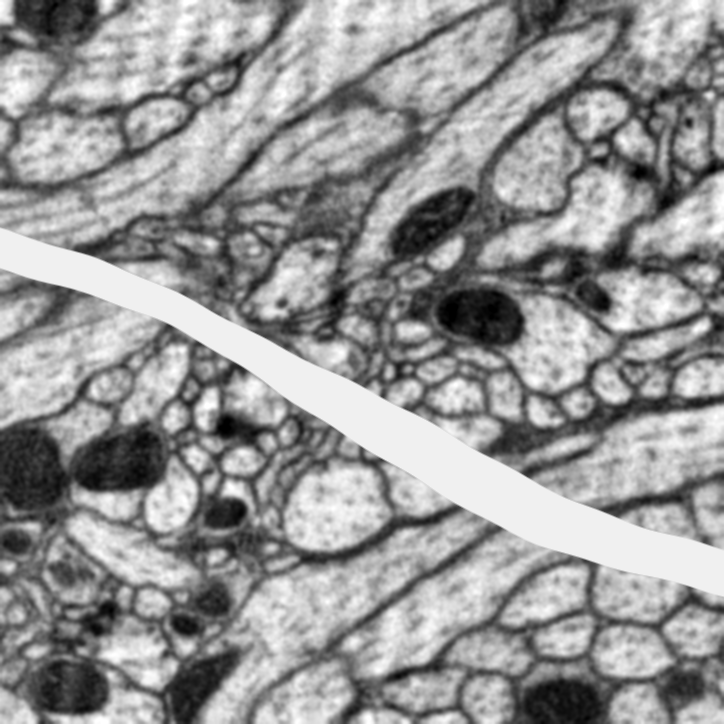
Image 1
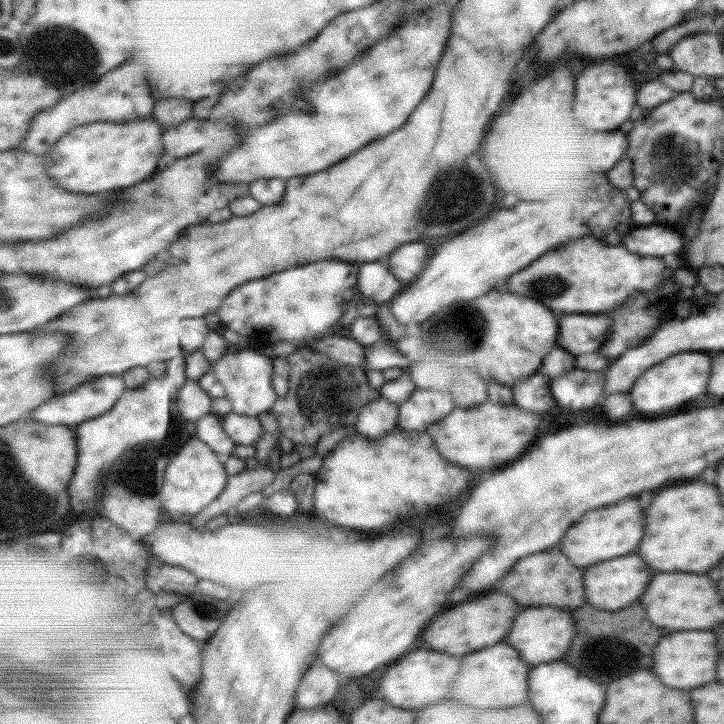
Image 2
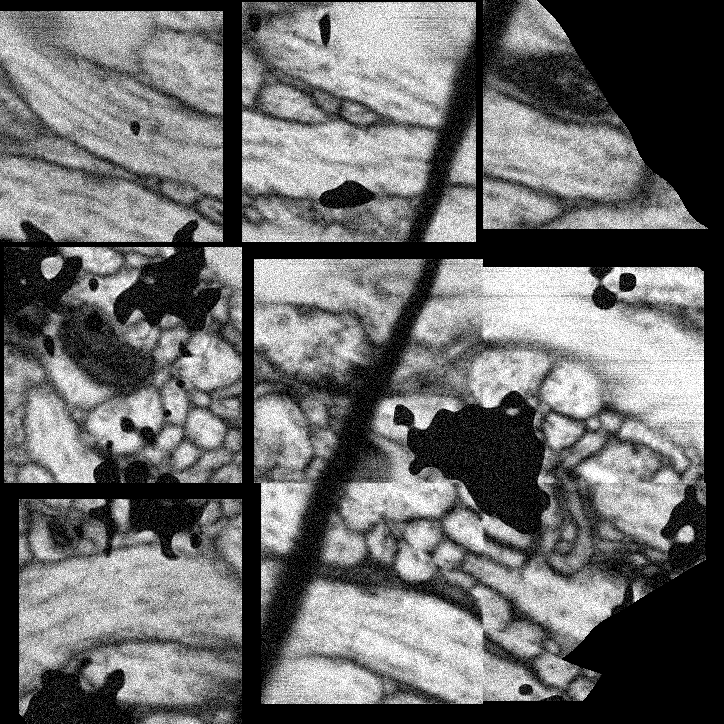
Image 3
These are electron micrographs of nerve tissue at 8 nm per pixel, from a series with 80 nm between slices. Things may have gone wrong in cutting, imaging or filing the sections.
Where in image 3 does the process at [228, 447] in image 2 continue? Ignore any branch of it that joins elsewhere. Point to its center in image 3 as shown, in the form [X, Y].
[175, 401]

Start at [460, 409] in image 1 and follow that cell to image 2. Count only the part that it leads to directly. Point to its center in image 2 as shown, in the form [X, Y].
[424, 407]

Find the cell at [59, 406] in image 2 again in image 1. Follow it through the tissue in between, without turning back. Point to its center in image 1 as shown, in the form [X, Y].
[110, 386]

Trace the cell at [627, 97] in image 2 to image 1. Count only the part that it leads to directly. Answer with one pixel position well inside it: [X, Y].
[595, 113]

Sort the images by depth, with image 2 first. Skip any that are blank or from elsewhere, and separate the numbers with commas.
2, 3, 1

